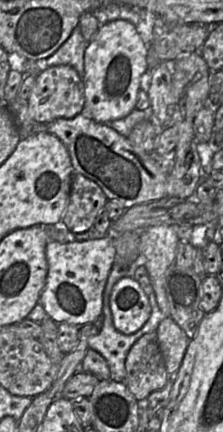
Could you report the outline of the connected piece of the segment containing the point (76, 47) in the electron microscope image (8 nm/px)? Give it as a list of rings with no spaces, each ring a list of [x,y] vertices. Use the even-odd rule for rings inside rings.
[[[80,28],[73,29],[69,38],[46,59],[48,67],[58,65],[69,65],[73,67],[81,79],[84,77],[84,52],[87,47],[87,41],[84,40]]]

